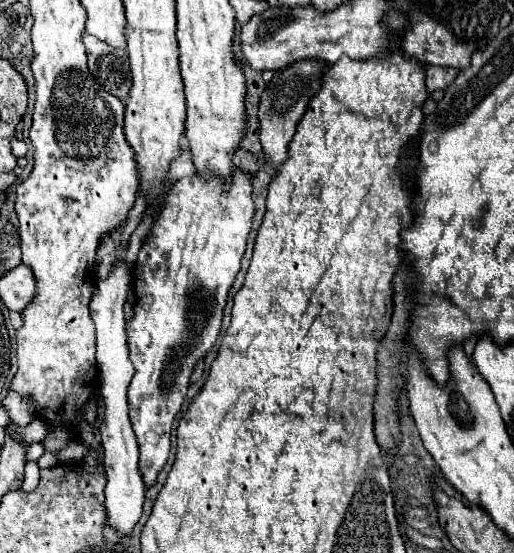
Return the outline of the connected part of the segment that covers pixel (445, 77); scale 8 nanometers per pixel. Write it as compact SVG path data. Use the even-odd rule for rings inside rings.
M423 66L423 70L425 70L425 84L429 92L443 90L445 86L451 84L451 80L459 72L455 68L441 68L441 66Z

